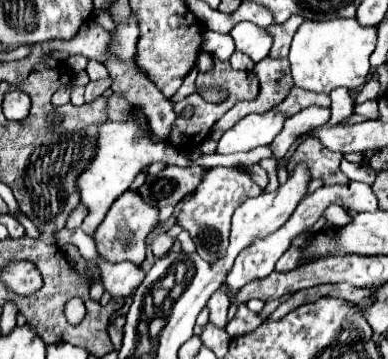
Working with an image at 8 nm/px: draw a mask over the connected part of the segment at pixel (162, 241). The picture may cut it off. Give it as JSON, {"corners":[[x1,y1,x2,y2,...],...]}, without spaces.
{"corners":[[165,233,157,235,157,237,155,237,155,241,151,243,151,249,153,249,153,255,155,255,155,257,165,255,171,247,173,247,173,239,171,239,171,237,167,237]]}

